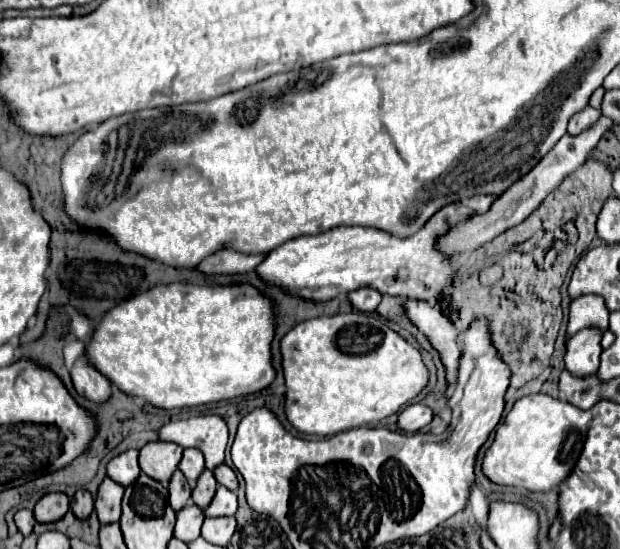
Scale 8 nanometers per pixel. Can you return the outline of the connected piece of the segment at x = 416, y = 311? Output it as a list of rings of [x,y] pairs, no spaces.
[[[408,299],[406,301],[406,315],[412,323],[430,339],[430,343],[440,351],[442,361],[448,369],[448,383],[454,385],[456,367],[460,357],[460,343],[458,343],[458,329],[440,315],[440,309],[432,303]]]

